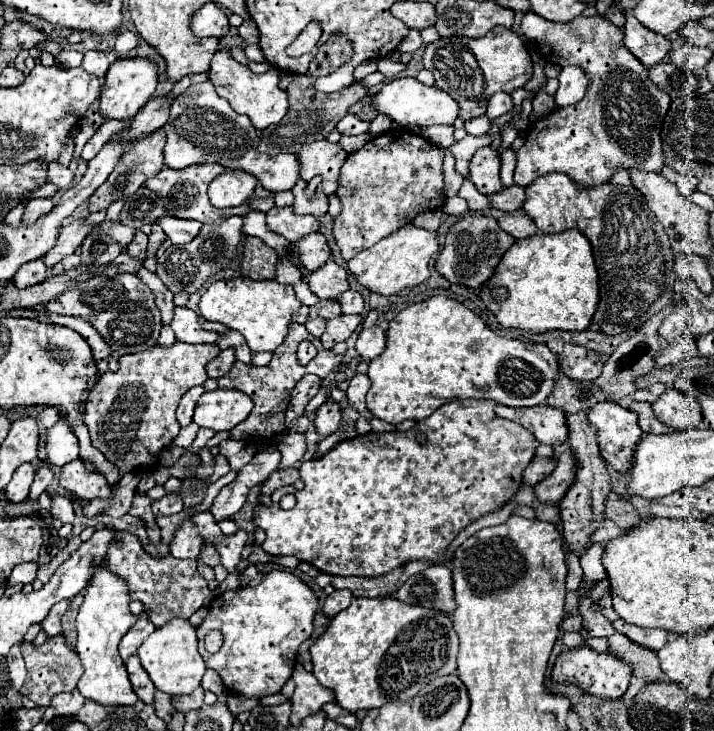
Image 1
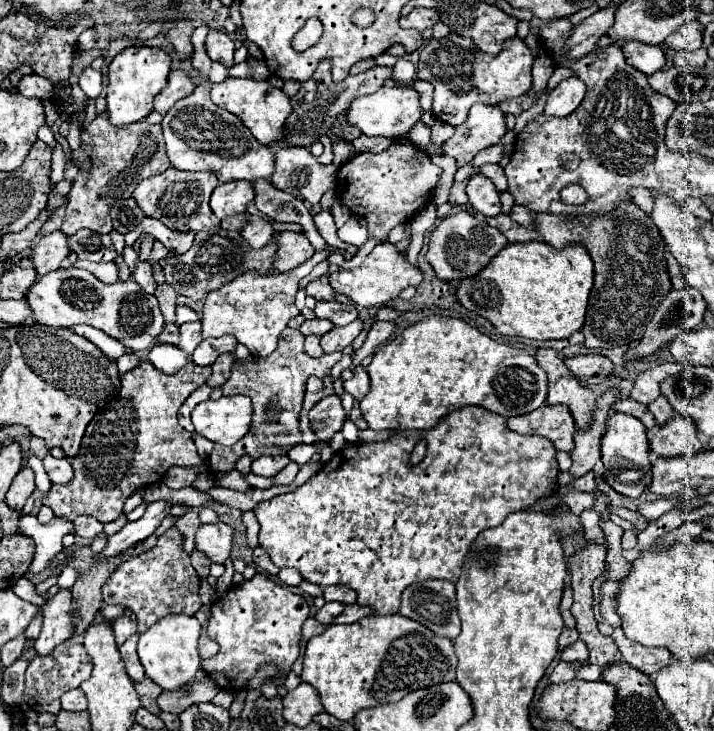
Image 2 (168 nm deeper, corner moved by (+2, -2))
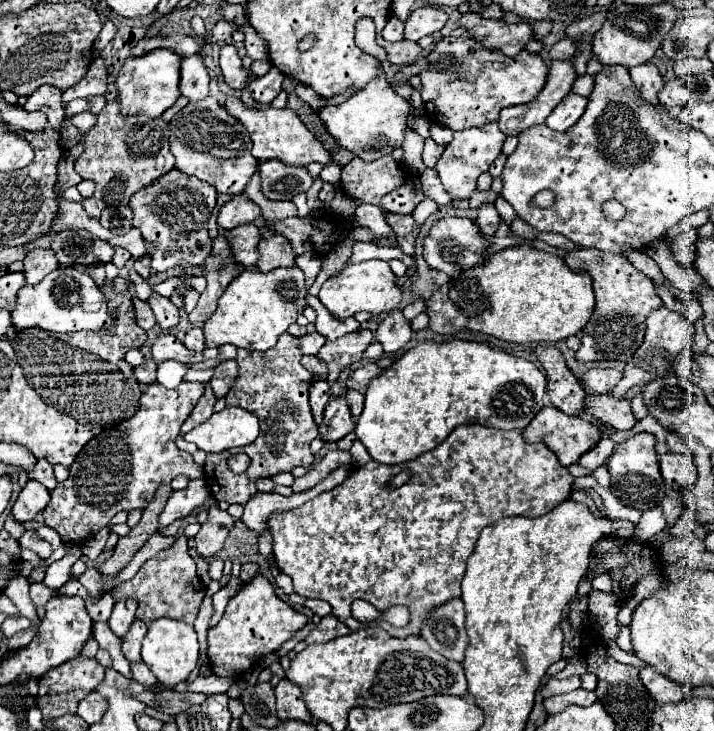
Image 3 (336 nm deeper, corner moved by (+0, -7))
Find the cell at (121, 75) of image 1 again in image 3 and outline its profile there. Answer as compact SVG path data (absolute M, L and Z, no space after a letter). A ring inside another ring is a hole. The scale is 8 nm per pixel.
M154 50L146 56L130 56L116 76L116 90L120 100L120 110L124 116L146 116L158 118L178 100L178 80L180 80L180 56L172 50Z

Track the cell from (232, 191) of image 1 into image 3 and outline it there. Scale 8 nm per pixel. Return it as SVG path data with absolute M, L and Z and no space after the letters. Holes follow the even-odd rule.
M244 192L236 194L232 200L228 200L226 204L222 204L220 212L218 212L218 226L232 230L240 224L248 224L252 220L256 220L260 216L260 208L258 204L254 204Z

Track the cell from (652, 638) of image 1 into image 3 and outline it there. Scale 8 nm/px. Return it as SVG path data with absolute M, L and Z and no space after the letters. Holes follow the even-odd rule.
M648 664L640 668L640 680L658 704L678 702L684 698L684 688L680 684L672 684L670 678L662 676L660 672L654 672L654 668L650 668Z

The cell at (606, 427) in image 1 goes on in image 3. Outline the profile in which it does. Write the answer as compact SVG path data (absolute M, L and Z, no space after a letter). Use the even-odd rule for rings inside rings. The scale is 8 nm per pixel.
M634 434L626 438L620 446L616 446L614 454L608 458L608 472L610 472L610 492L618 496L624 506L632 506L638 510L650 510L658 506L664 498L664 480L658 468L658 454L654 452L656 438L652 434Z

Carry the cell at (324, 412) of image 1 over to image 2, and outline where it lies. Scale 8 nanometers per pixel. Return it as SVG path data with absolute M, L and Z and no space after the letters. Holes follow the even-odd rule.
M338 395L324 397L310 413L310 429L316 433L318 441L332 439L346 421L346 411L342 409L342 401Z

